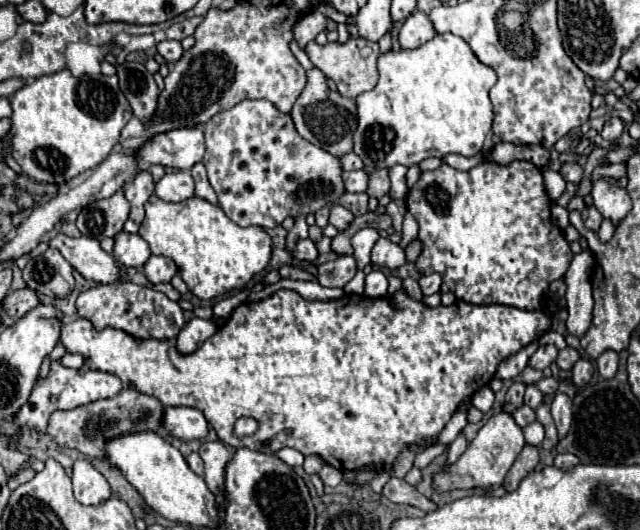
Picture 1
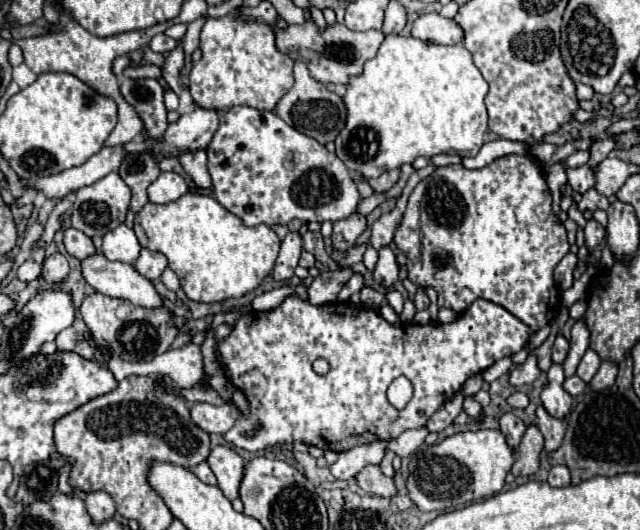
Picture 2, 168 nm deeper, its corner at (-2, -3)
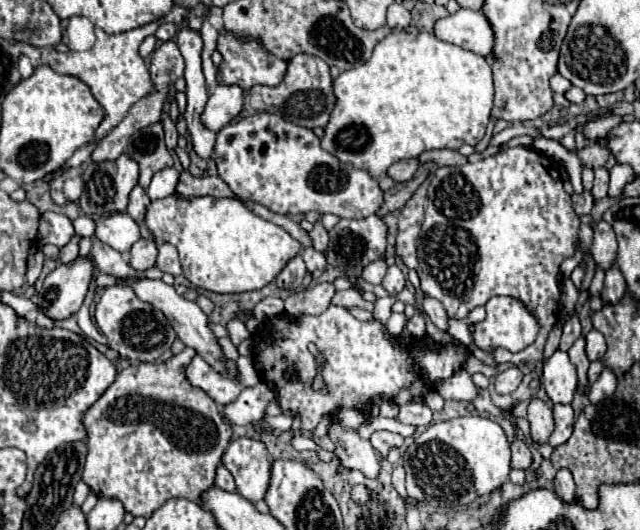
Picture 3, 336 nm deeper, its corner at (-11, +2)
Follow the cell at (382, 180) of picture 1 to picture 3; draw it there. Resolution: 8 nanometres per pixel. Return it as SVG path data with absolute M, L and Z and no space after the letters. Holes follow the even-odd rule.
M409 159L409 161L397 161L395 165L391 165L387 169L387 175L395 181L395 183L405 183L413 177L413 173L417 171L419 161L417 159Z

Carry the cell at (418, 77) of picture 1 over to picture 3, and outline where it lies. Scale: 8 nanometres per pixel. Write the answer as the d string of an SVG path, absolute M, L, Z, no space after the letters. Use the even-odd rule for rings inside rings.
M393 31L375 45L369 61L359 69L343 71L335 79L335 95L335 113L331 113L325 137L321 139L323 149L379 179L397 161L419 157L423 151L431 149L459 149L463 143L475 147L483 139L493 107L491 65L485 57L459 45L439 41L433 33L423 31L413 35Z

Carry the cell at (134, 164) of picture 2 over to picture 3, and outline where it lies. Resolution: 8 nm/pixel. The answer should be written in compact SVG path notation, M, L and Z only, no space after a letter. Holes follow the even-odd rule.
M153 123L141 131L137 131L127 147L127 155L137 161L141 175L139 175L139 185L147 189L151 183L151 177L173 165L173 157L169 149L163 143L163 127L159 123Z

